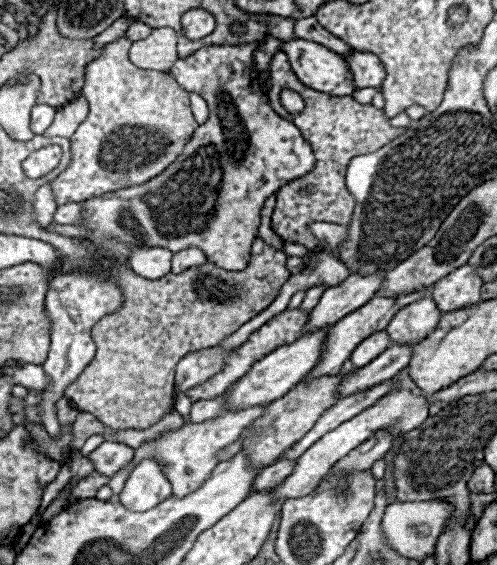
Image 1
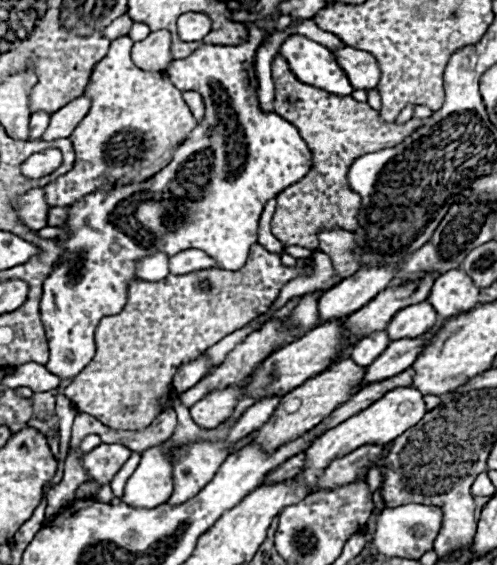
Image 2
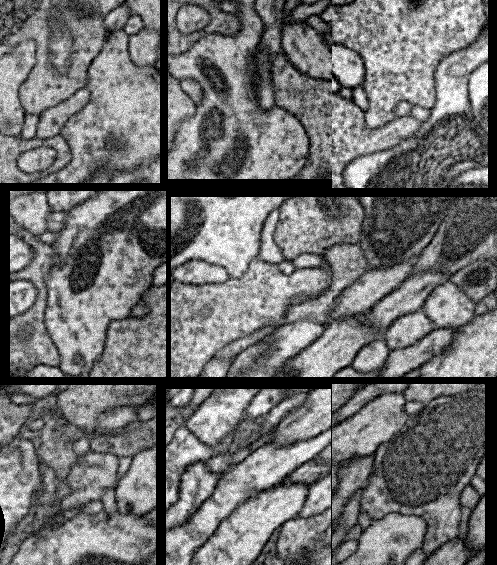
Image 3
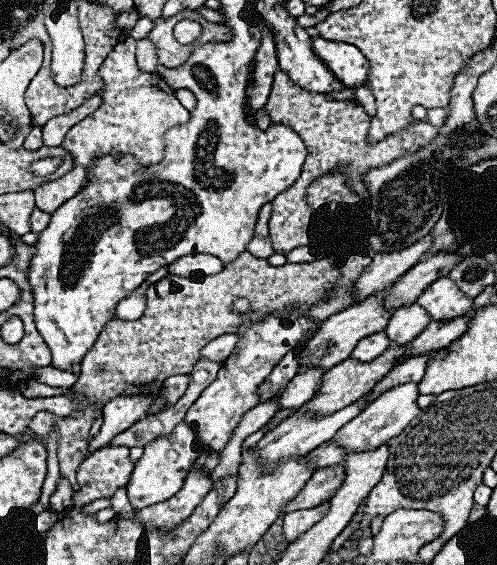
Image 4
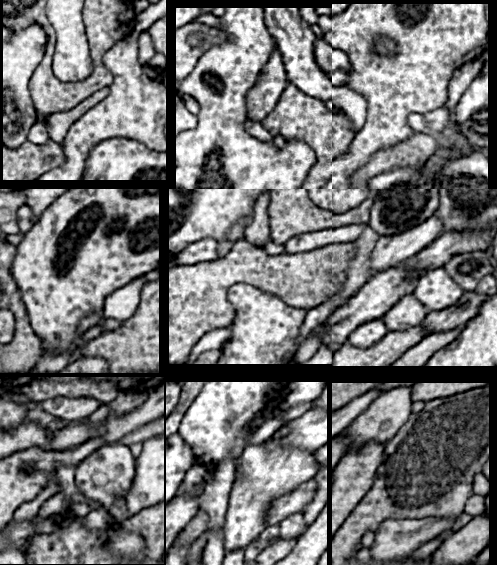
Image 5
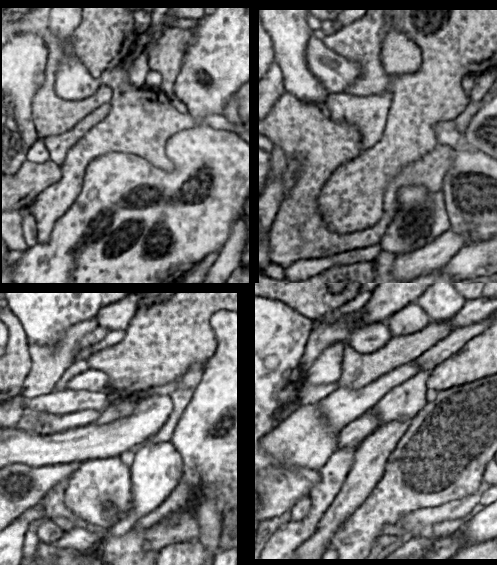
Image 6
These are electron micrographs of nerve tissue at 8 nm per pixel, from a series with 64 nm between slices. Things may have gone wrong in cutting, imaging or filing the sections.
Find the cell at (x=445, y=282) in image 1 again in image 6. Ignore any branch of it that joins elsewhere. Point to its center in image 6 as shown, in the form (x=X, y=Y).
(x=440, y=301)

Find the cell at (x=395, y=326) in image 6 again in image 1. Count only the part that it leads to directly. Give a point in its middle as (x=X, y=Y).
(x=414, y=323)

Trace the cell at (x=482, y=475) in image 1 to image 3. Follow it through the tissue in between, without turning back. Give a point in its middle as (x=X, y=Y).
(x=469, y=498)

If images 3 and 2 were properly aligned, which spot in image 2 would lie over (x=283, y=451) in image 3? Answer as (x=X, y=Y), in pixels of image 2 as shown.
(x=283, y=440)

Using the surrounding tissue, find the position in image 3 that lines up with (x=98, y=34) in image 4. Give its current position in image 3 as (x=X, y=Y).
(x=92, y=29)

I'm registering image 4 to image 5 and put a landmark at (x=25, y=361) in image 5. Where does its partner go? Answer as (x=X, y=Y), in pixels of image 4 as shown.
(x=33, y=365)

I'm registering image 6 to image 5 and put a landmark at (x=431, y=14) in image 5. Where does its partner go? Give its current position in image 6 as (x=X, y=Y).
(x=451, y=19)

